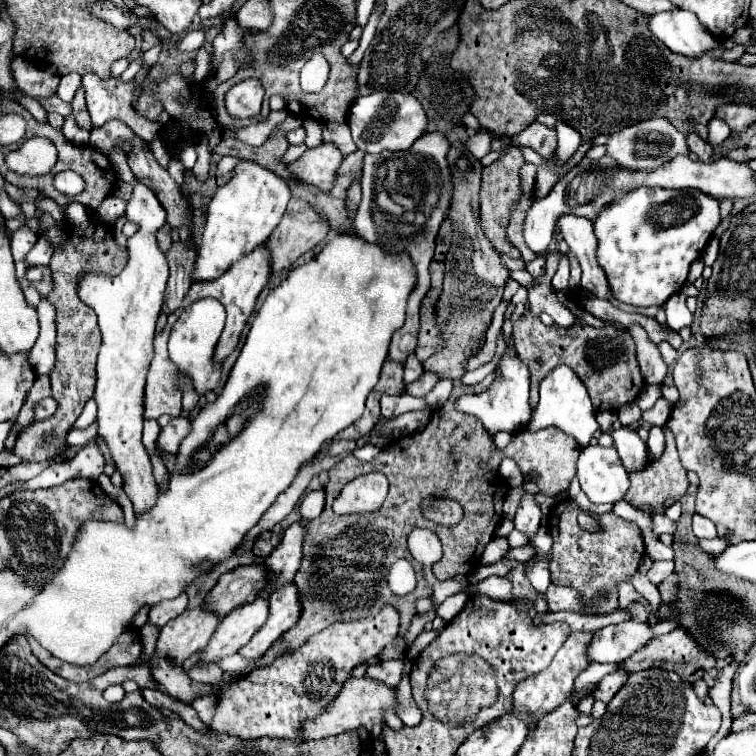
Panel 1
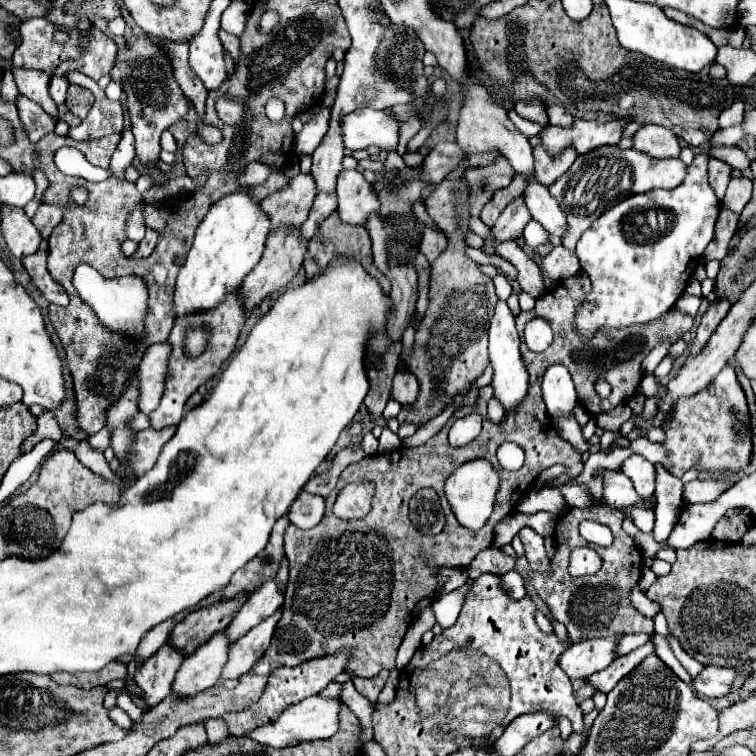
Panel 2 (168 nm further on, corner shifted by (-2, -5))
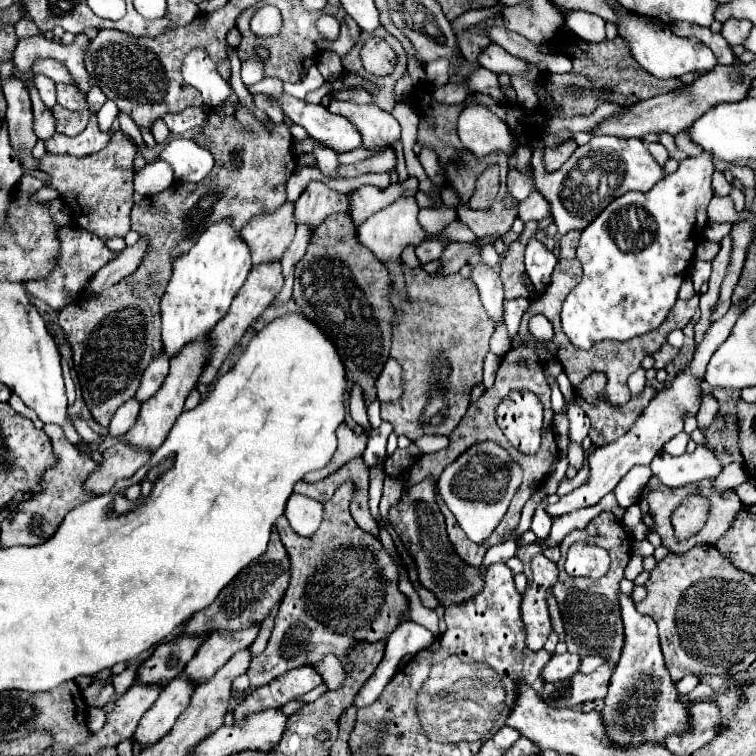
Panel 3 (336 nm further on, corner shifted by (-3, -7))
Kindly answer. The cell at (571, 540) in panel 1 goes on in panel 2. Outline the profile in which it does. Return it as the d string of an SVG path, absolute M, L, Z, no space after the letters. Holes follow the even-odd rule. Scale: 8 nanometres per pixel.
M597 506L597 508L587 508L587 510L569 508L567 514L559 518L559 524L555 530L555 540L559 546L551 560L553 572L551 574L535 572L531 578L537 594L551 608L553 618L557 622L565 624L571 642L583 642L583 640L591 640L591 638L607 638L611 634L625 636L625 634L639 634L639 632L651 634L653 632L653 620L639 614L631 606L631 600L629 600L631 586L635 586L641 576L643 556L637 550L633 538L623 532L621 522L623 522L623 512L615 510L611 506ZM583 520L595 520L599 524L609 526L615 540L613 540L613 546L609 546L609 548L595 548L603 558L603 566L597 574L573 578L567 572L567 564L569 564L571 550L587 544L579 534L579 524Z

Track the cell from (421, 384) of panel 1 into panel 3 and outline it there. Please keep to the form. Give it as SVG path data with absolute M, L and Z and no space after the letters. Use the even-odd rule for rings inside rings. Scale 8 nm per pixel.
M388 360L384 364L384 372L380 374L380 382L376 382L378 388L378 400L380 402L392 402L392 400L400 400L404 394L404 386L402 386L402 368L396 360Z

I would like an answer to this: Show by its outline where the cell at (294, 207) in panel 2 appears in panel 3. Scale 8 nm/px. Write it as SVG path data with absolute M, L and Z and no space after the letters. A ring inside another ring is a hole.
M284 202L272 212L262 212L252 216L252 220L242 228L246 244L252 248L252 262L272 262L280 260L284 250L294 240L296 218L294 202Z

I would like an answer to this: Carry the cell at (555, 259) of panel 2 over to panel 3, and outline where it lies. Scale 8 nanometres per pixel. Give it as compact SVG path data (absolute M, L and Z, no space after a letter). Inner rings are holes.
M568 232L560 240L560 260L572 260L572 258L576 258L578 238L580 238L580 232Z

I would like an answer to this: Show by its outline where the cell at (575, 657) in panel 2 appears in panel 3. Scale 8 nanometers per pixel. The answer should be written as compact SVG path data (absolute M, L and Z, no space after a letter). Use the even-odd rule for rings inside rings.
M554 654L552 660L548 662L548 666L544 668L544 680L546 682L558 682L558 680L566 680L566 678L572 678L578 670L580 670L580 662L582 662L582 656L578 654Z

